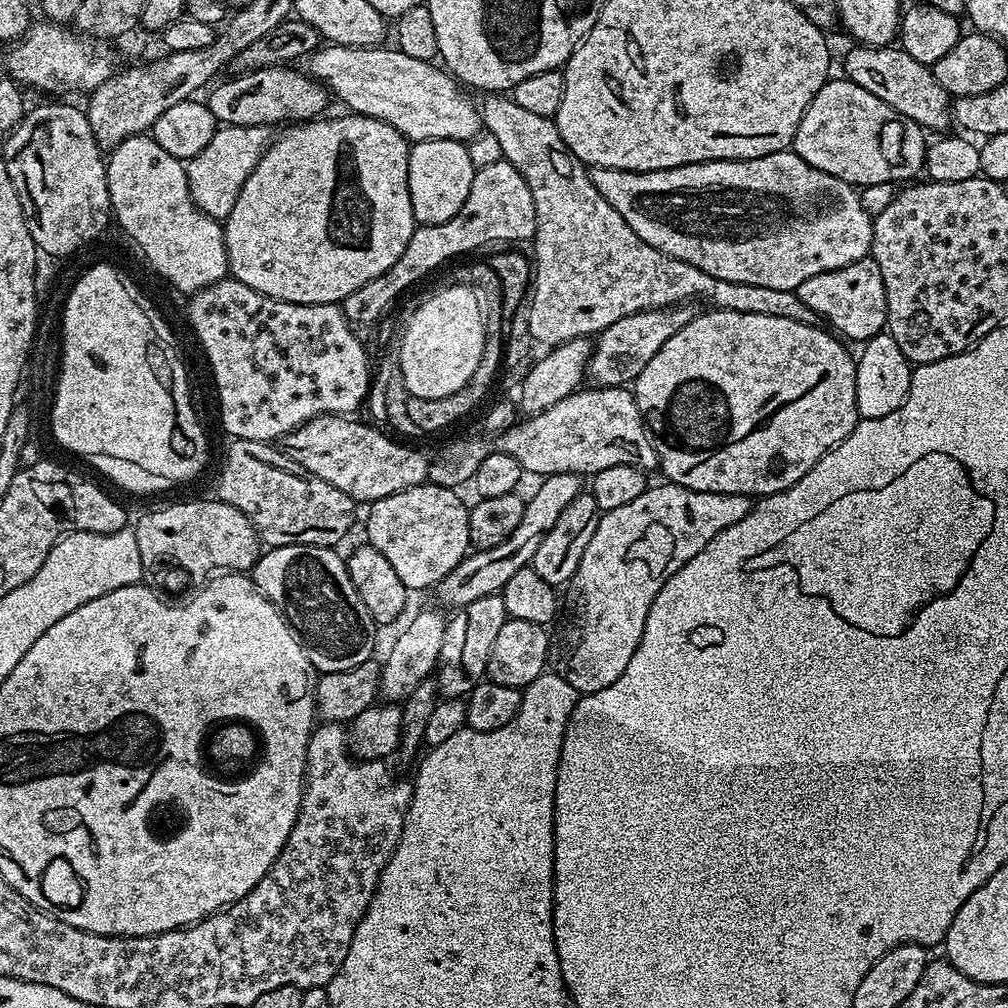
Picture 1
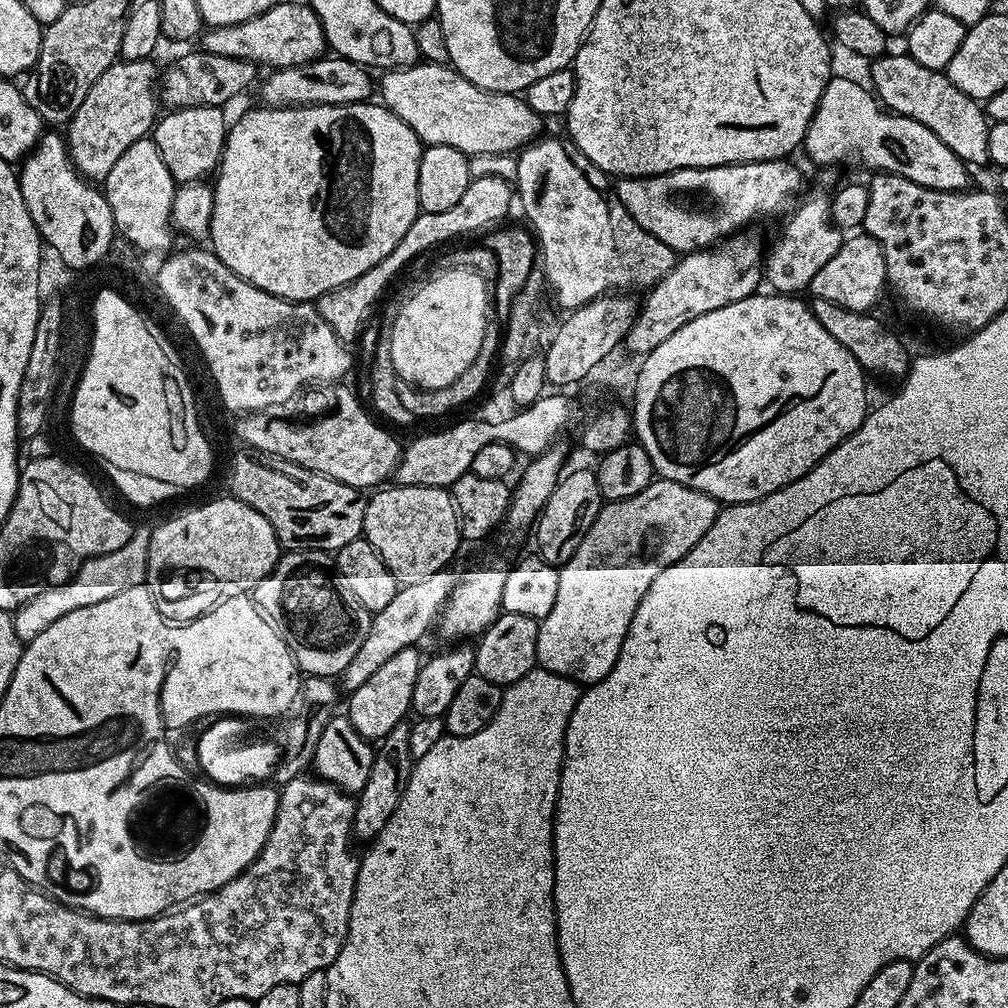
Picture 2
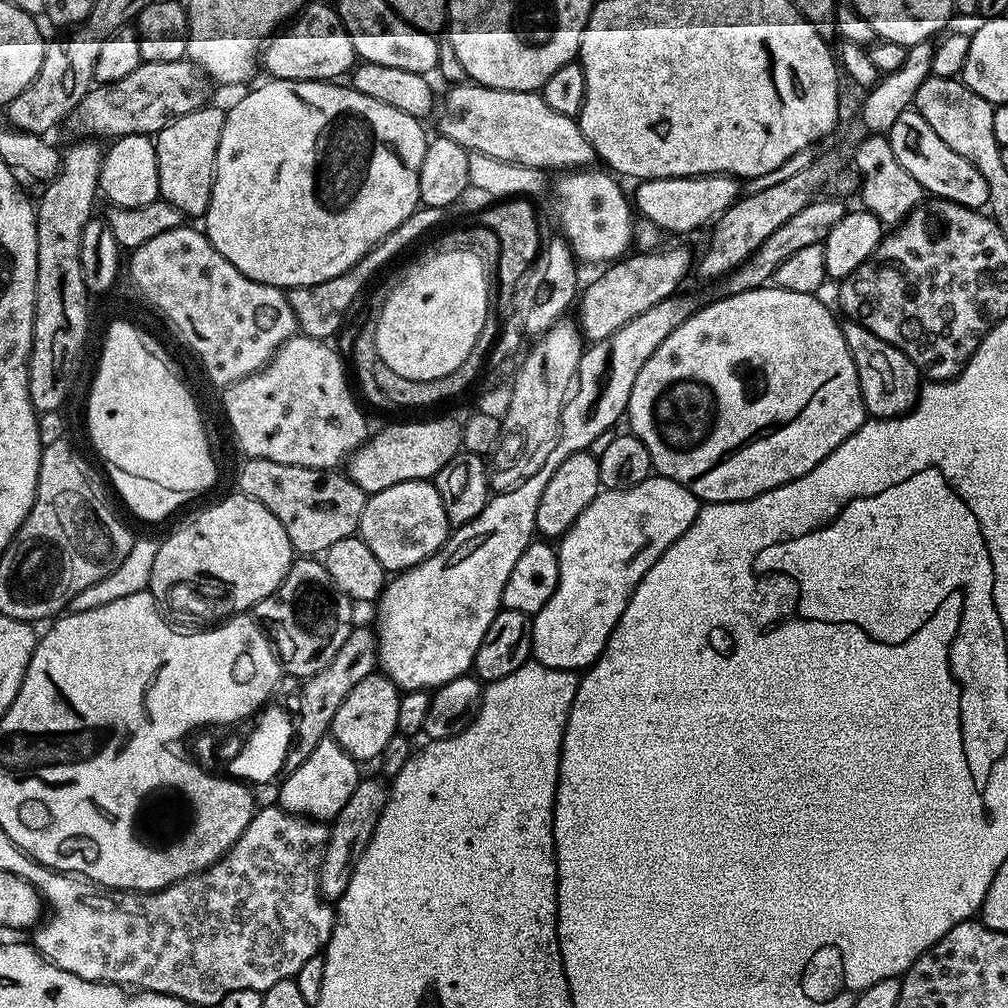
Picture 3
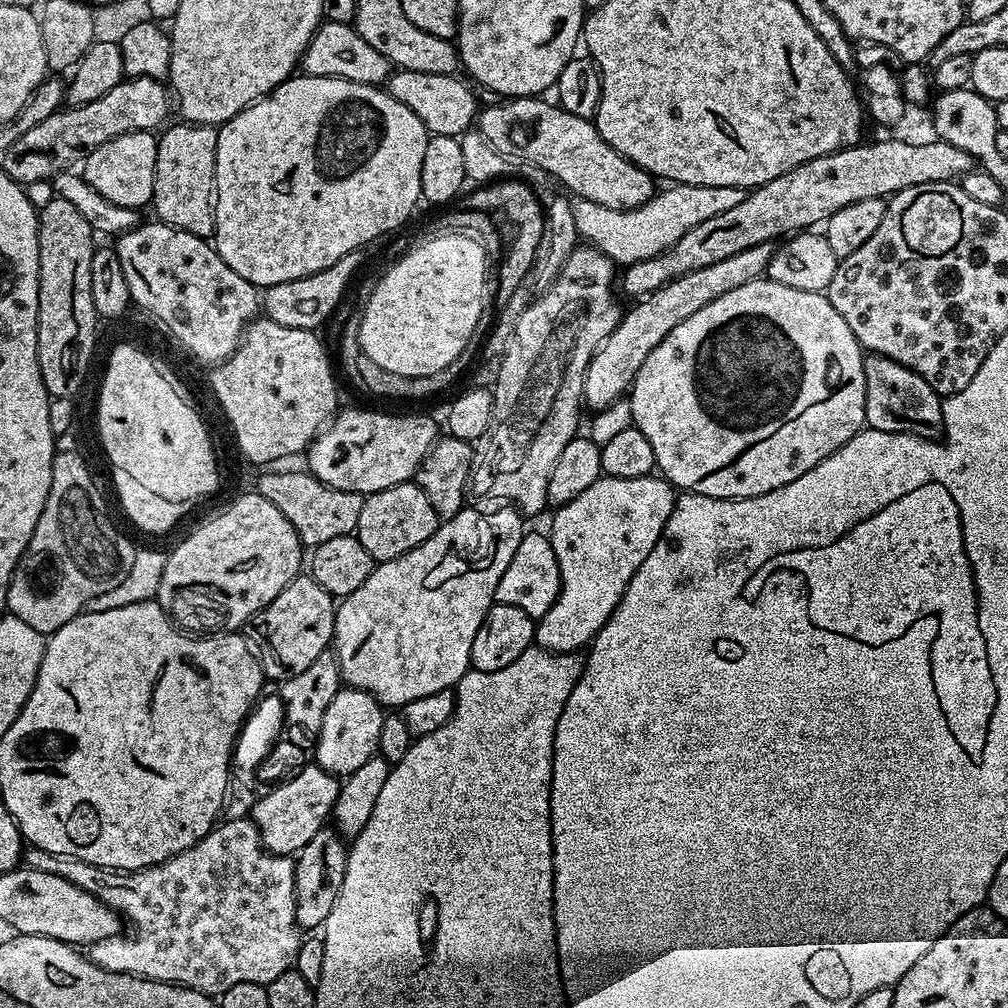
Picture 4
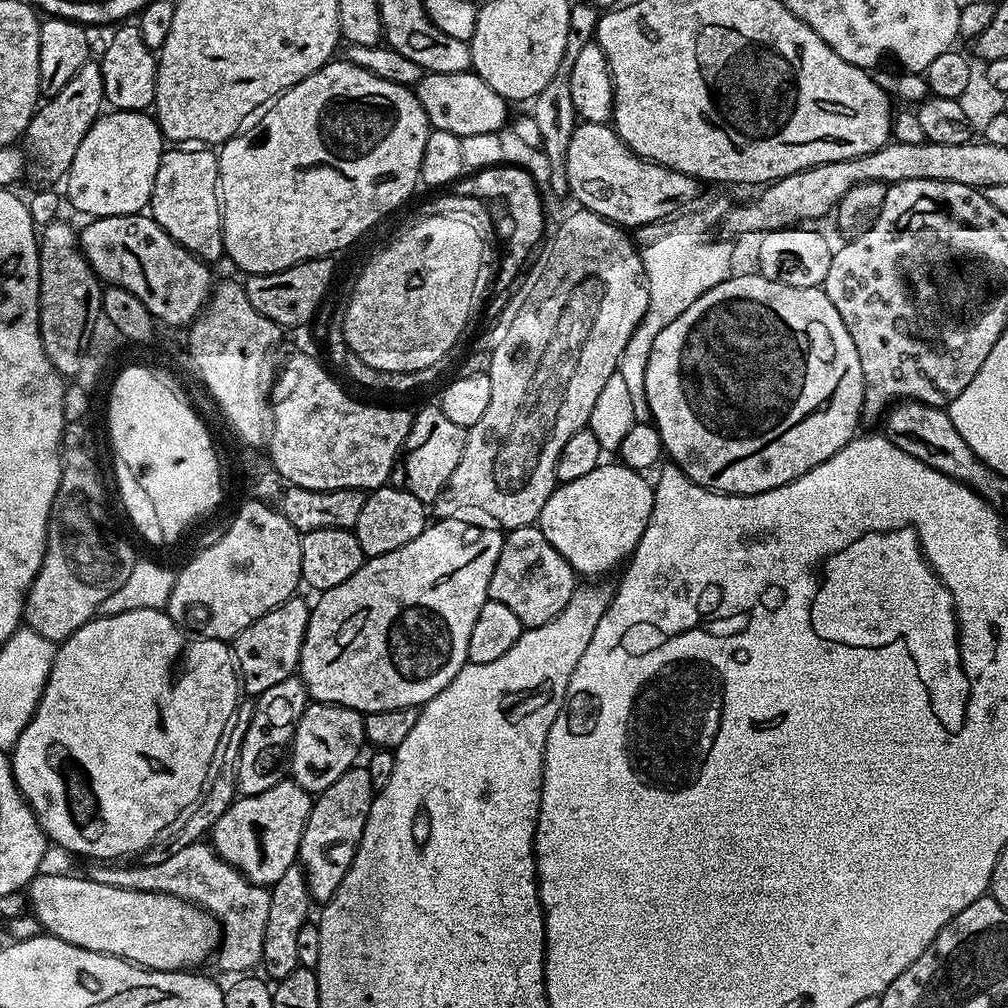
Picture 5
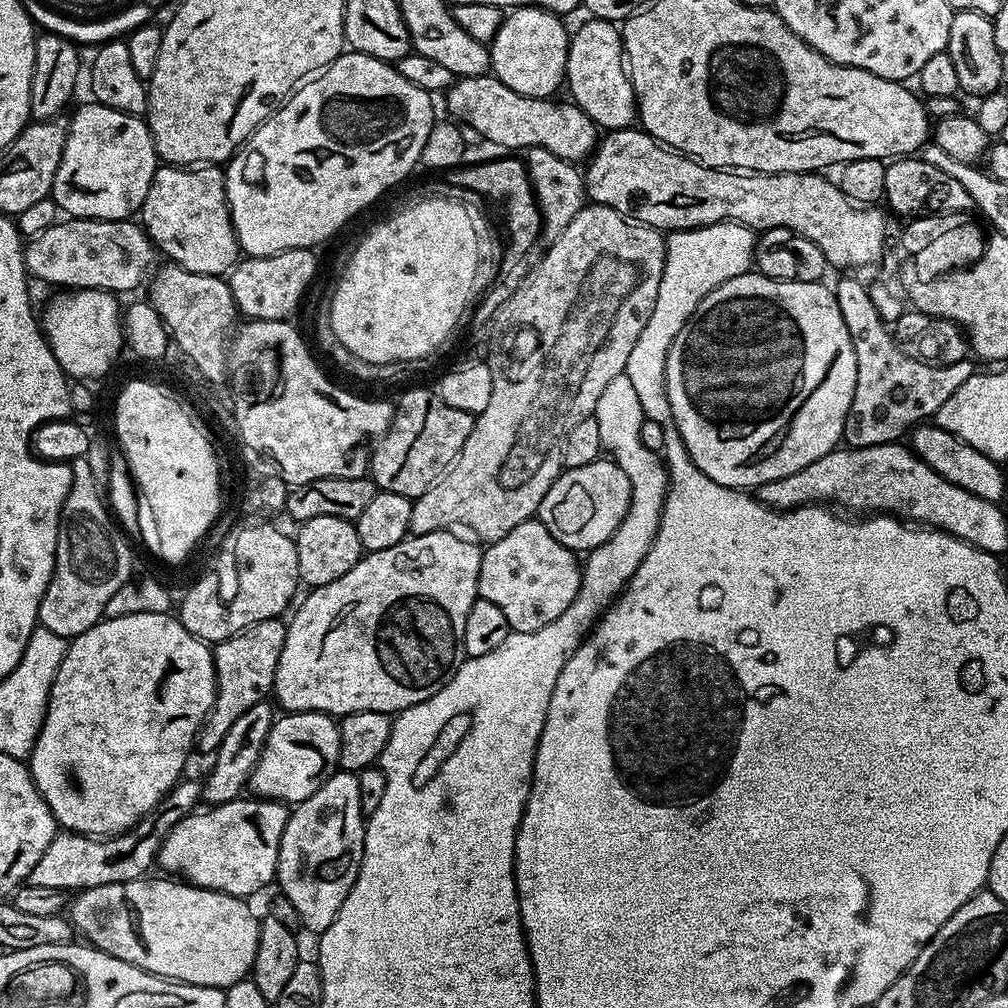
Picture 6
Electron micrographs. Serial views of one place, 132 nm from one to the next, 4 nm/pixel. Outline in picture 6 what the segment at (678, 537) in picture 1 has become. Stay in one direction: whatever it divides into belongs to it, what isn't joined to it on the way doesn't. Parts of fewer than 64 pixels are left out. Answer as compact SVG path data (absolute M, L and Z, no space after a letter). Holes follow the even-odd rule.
M601 458L586 466L564 468L560 477L550 486L550 490L546 490L546 498L542 498L538 518L544 523L546 530L550 530L550 534L554 534L558 542L562 542L562 546L577 554L587 554L602 546L602 542L606 542L606 538L610 538L610 534L618 530L622 518L626 518L626 510L631 501L630 478L626 478L624 471L611 458Z

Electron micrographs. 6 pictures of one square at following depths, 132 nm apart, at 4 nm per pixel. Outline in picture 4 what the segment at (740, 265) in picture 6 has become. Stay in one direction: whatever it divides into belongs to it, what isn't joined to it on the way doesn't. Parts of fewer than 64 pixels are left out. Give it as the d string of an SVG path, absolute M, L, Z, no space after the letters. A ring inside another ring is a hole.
M672 184L665 188L668 188L665 192L657 191L645 204L630 210L610 210L598 206L598 202L575 197L571 203L579 239L607 254L617 266L642 262L674 246L674 242L678 242L686 230L698 226L698 222L706 222L706 218L714 218L714 214L722 214L722 210L730 210L730 206L738 206L746 194L745 189L734 186Z

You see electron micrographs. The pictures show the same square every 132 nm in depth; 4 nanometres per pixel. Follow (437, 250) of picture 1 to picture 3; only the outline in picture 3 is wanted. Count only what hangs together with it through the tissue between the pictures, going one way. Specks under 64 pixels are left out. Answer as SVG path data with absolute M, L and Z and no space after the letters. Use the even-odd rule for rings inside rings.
M417 208L398 230L390 230L386 238L382 238L374 247L368 251L346 274L338 278L330 278L330 282L318 282L314 286L298 286L297 288L287 289L290 308L294 310L299 331L303 335L314 338L315 340L331 341L332 335L344 324L344 319L348 316L348 311L352 308L352 303L360 296L360 291L399 254L403 248L408 248L423 232L428 232L440 219L446 216L445 209L442 208Z

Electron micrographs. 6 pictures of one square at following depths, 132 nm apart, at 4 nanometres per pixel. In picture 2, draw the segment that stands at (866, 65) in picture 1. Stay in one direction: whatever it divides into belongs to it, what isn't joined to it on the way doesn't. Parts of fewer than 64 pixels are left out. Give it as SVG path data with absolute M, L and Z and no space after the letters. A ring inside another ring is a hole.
M885 54L871 61L872 85L879 103L887 111L910 118L914 122L922 122L926 130L930 130L958 158L969 166L989 163L988 129L989 117L982 107L981 101L970 98L950 82L943 71L935 72L907 54L892 56Z

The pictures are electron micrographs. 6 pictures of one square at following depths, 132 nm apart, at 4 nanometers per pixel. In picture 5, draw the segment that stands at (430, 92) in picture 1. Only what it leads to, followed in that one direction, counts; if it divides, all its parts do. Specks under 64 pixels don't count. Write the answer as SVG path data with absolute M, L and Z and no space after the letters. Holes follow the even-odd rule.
M577 123L566 153L566 174L569 178L571 199L576 199L581 209L605 216L613 224L621 225L628 230L635 230L641 228L643 224L653 224L683 213L689 206L697 203L696 195L701 188L693 176L675 172L673 168L655 164L652 160L646 160L643 156L634 154L634 150L630 150L626 142L622 142L615 127L608 124Z

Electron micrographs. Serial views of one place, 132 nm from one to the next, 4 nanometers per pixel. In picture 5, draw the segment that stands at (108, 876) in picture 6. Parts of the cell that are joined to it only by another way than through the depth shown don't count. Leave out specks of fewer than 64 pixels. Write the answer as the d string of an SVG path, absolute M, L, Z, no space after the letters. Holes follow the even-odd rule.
M243 697L236 704L233 713L230 714L229 720L225 723L225 729L219 739L217 749L214 750L214 758L210 762L208 771L209 781L206 789L201 795L197 804L187 813L186 819L181 828L180 834L169 844L161 841L144 850L142 854L143 863L157 865L158 862L165 861L172 853L177 853L182 847L199 841L211 829L214 822L226 812L230 805L237 797L236 791L236 768L235 763L240 756L242 740L246 736L246 729L250 726L250 719L253 717L256 709L256 701L253 697Z

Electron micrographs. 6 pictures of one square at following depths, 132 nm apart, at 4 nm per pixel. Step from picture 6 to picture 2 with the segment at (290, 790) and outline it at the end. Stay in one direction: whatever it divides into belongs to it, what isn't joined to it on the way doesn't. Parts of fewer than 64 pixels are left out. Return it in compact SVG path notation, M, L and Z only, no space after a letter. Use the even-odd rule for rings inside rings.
M415 647L398 650L394 658L389 658L363 686L358 686L347 697L348 709L346 715L354 730L362 734L369 742L379 742L384 739L394 726L405 723L412 706L414 682L418 682L418 670L422 663L422 656L416 653Z

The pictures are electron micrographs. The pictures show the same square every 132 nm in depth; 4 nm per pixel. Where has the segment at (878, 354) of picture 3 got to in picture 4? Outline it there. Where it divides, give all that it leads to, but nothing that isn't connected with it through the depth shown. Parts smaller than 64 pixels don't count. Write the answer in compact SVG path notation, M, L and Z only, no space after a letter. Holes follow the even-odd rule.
M868 354L864 358L864 385L864 422L867 427L894 434L921 436L924 440L941 439L944 431L942 398L930 386L930 382L926 382L926 378L884 356Z

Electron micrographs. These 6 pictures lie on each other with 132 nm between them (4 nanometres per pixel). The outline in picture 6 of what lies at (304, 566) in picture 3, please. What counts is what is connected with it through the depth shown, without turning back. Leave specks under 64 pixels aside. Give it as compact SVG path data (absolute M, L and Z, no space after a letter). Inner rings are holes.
M277 618L258 622L215 645L212 661L216 667L216 697L196 736L194 748L197 753L215 753L222 738L226 738L226 730L234 726L234 721L271 693L274 674L278 670L278 654L282 654L282 642L286 642L286 624L283 619Z

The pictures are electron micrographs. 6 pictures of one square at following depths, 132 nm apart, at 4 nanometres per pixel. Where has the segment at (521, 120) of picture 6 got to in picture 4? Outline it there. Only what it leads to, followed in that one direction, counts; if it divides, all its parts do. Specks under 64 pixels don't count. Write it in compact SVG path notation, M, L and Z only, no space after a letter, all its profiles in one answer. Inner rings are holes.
M405 68L393 71L388 77L386 91L402 106L414 110L414 114L421 120L429 133L434 136L464 135L477 123L478 103L473 92L473 85L467 79L459 80L459 75L426 74L425 72L411 72Z

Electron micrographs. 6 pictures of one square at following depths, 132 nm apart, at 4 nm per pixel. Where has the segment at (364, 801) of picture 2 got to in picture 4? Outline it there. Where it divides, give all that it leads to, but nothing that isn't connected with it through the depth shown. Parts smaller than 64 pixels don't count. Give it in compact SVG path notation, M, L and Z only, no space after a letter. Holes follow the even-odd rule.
M325 826L302 846L302 850L296 853L296 874L294 876L294 886L296 887L296 922L304 930L316 930L323 925L324 919L330 914L334 906L334 901L338 898L338 890L342 886L342 878L346 878L346 862L348 861L349 845L345 837L336 831L335 827Z

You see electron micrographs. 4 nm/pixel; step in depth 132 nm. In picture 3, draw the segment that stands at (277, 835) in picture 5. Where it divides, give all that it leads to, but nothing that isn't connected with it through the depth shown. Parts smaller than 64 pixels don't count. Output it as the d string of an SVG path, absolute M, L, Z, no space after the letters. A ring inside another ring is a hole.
M331 735L323 736L318 746L310 750L306 759L299 761L295 766L297 768L288 777L285 779L283 777L279 807L295 815L321 822L331 822L336 819L338 810L346 806L350 794L354 794L362 779L361 765L340 743L332 739Z

